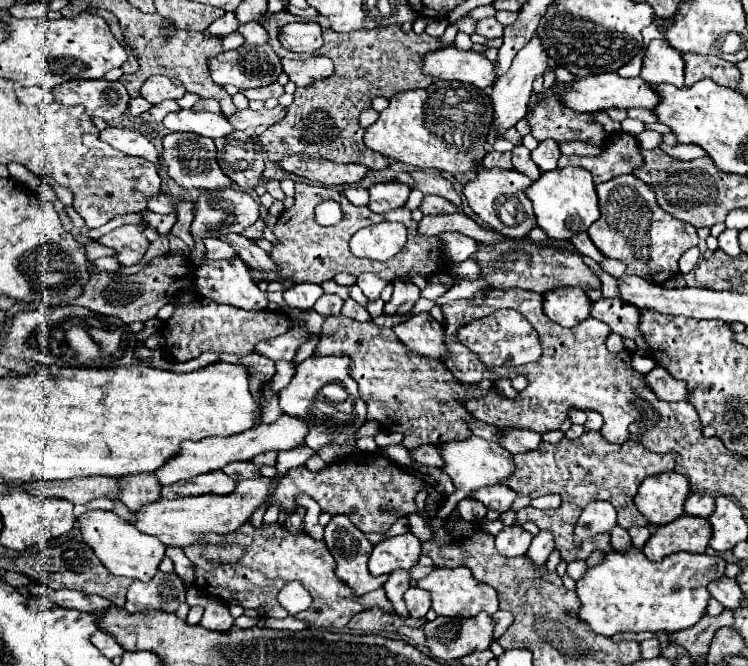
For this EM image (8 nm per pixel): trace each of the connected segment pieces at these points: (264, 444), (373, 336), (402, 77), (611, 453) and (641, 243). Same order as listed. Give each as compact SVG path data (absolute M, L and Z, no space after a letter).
M280 414L278 420L274 420L270 424L260 422L252 430L246 430L244 434L234 434L232 438L204 438L200 442L184 442L184 446L180 448L180 454L176 454L176 458L168 460L168 464L164 464L160 470L156 470L156 478L160 480L162 486L170 486L182 478L220 470L228 462L234 462L234 460L250 460L256 454L262 454L268 450L276 450L276 452L292 450L292 448L304 444L306 434L308 434L308 422L304 422L302 418L292 418L288 414Z
M328 316L314 352L350 356L350 376L358 382L360 398L368 406L366 418L378 422L384 432L400 432L404 436L402 446L408 450L472 438L468 426L474 416L468 414L464 402L468 398L484 398L488 388L458 384L440 360L412 354L412 350L396 338L394 330L386 330L374 322L356 322L346 316Z
M318 16L318 24L322 26L324 44L314 54L332 58L334 74L306 88L298 88L294 92L294 104L288 108L284 120L268 128L258 140L266 148L268 158L276 164L288 154L310 154L332 162L358 162L372 170L382 170L388 162L382 154L364 146L364 128L358 118L364 110L372 108L374 96L392 98L398 92L426 88L432 76L422 74L422 56L438 50L440 42L426 32L404 34L398 24L348 34L332 32L324 16Z
M584 432L578 440L562 438L558 444L542 442L538 450L518 454L516 472L504 484L510 486L520 496L546 496L558 494L562 502L576 504L584 508L588 502L606 500L618 512L618 526L646 526L644 516L634 508L634 494L644 478L672 472L676 466L676 454L656 454L642 446L638 440L628 440L624 444L610 444L600 436L600 432Z
M634 174L616 176L608 182L596 186L600 200L600 218L588 230L590 240L596 248L608 258L618 258L626 264L626 274L646 278L654 284L664 284L666 280L678 274L680 256L698 246L696 228L688 226L688 222L680 222L672 218L666 210L656 202L656 192L652 186L636 178Z

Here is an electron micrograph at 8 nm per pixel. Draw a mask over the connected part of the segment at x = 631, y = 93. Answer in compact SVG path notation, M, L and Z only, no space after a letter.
M616 72L578 78L570 88L566 88L562 84L554 84L554 88L558 90L558 98L578 114L600 112L600 110L608 110L608 108L624 108L624 110L648 108L648 110L654 110L656 104L660 102L660 94L656 94L656 90L648 82L644 82L640 76L638 78L622 78Z

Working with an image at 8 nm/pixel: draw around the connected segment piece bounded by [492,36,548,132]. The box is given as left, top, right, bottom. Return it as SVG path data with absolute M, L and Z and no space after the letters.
M534 36L514 56L514 64L512 64L510 72L504 74L492 88L492 98L494 98L494 132L504 132L504 130L512 128L526 114L526 106L528 106L528 100L530 100L530 92L532 92L532 82L534 82L536 76L544 74L546 66L548 66L548 56L544 54L540 38Z

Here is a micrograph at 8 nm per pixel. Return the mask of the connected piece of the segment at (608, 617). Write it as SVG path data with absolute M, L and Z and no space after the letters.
M642 550L610 552L596 568L588 568L586 576L576 582L580 598L580 620L604 636L618 632L678 632L692 628L706 616L710 600L708 584L726 576L728 562L722 556L676 552L662 562L650 562Z

